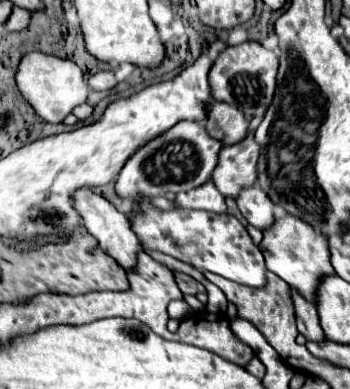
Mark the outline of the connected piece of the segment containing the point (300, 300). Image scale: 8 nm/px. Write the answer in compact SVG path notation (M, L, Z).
M291 290L291 294L293 294L299 332L311 342L325 342L327 336L325 336L325 332L323 332L323 328L319 324L315 304L309 304L309 300L305 300L303 296L297 296L297 292L293 292L293 290Z

